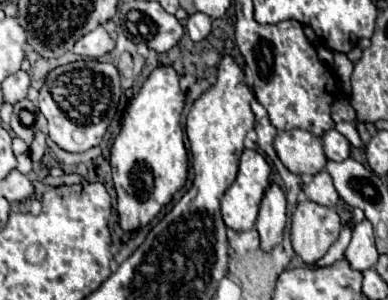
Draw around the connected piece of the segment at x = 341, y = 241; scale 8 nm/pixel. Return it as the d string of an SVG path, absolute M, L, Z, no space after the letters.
M345 226L345 228L341 230L337 242L335 242L335 244L327 250L327 254L325 254L323 258L319 258L315 264L317 264L317 266L331 266L333 262L341 260L343 254L345 254L345 248L347 248L347 244L349 244L349 240L351 240L351 226Z

